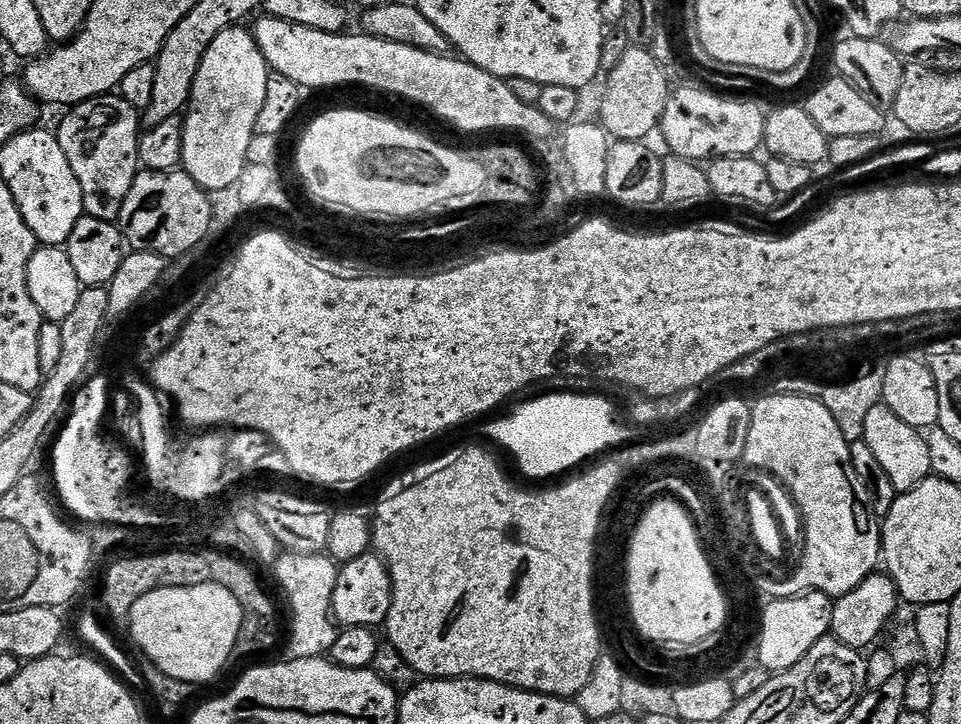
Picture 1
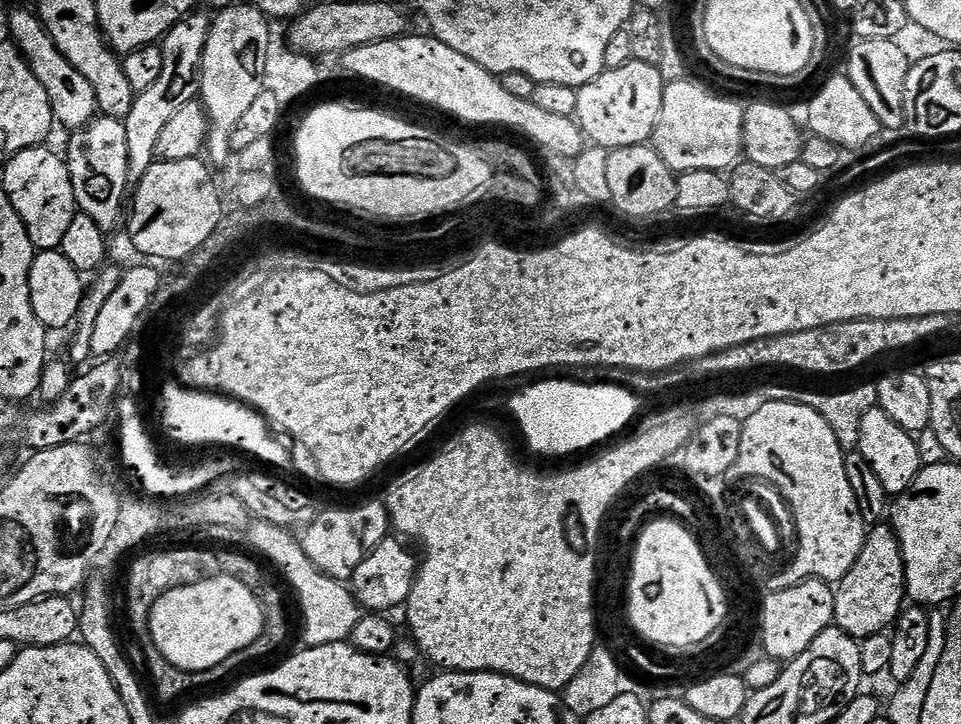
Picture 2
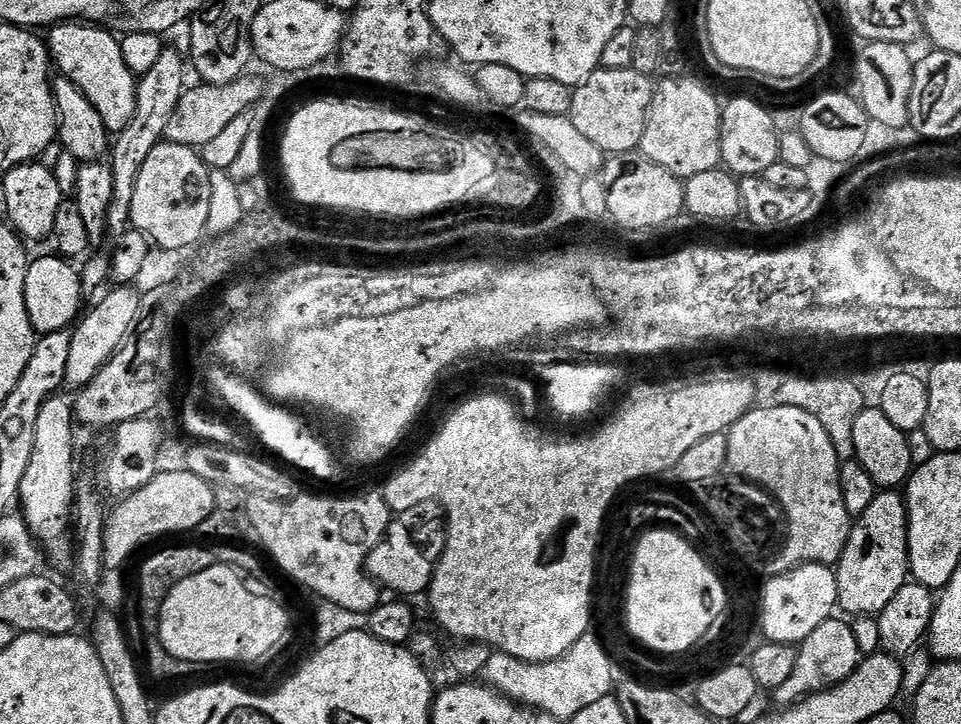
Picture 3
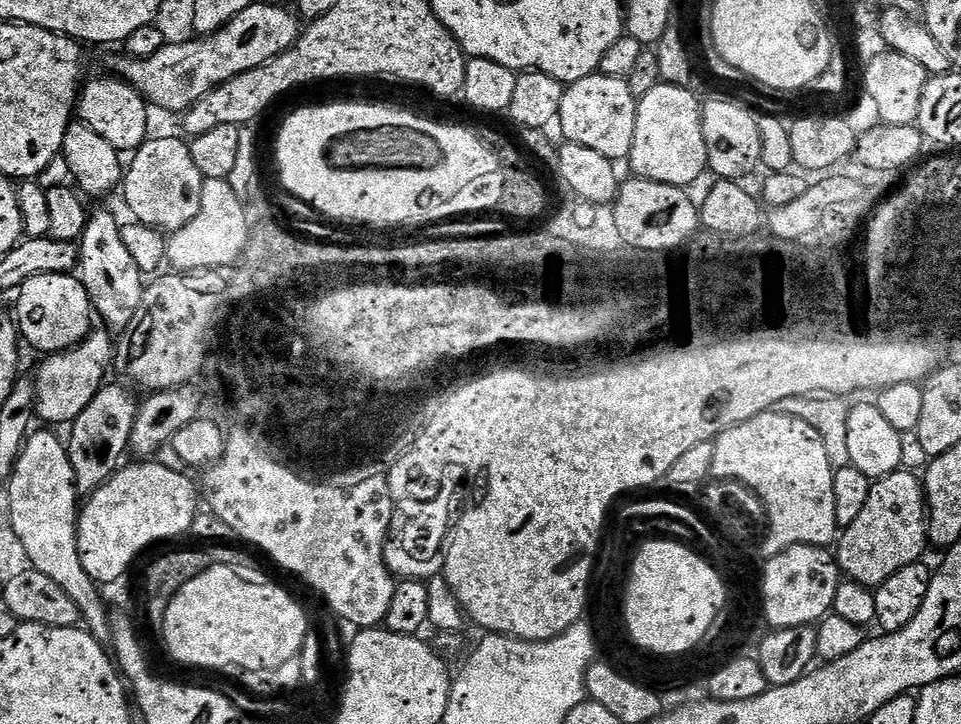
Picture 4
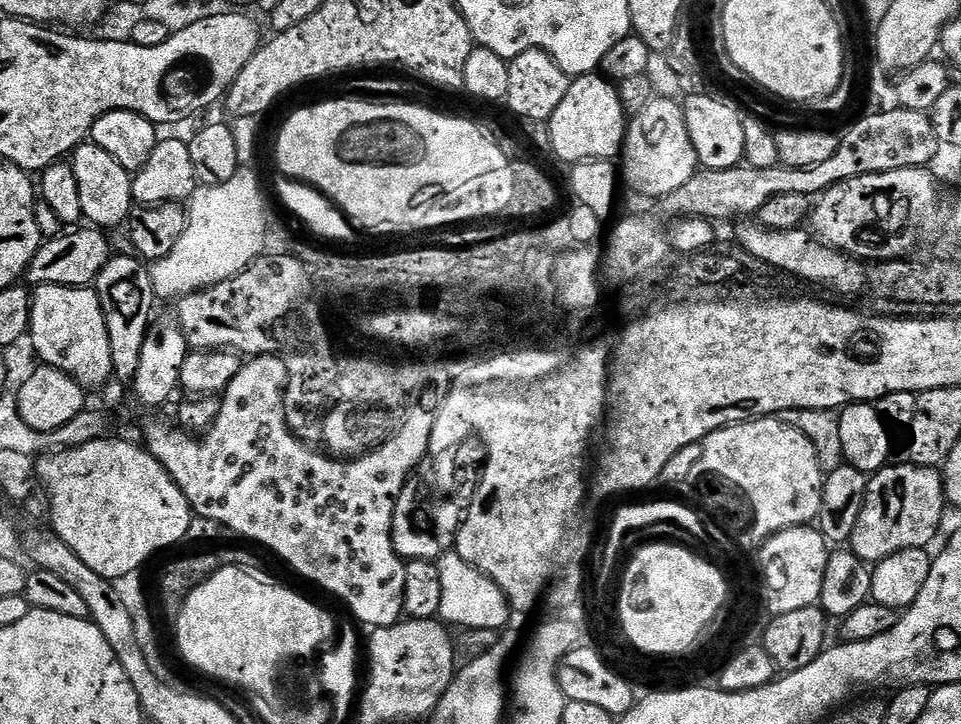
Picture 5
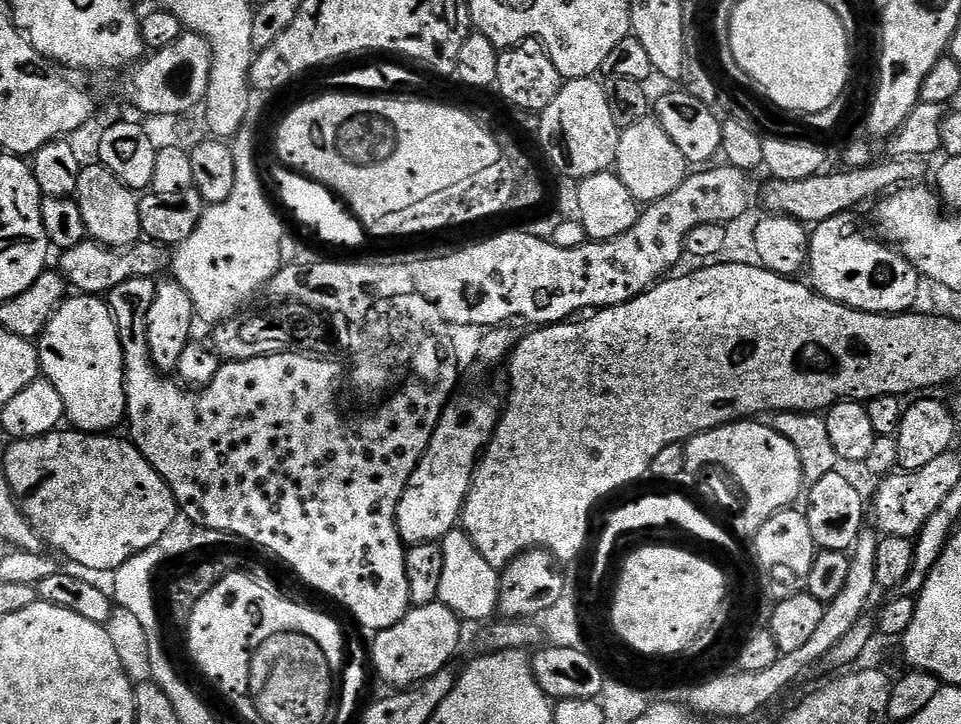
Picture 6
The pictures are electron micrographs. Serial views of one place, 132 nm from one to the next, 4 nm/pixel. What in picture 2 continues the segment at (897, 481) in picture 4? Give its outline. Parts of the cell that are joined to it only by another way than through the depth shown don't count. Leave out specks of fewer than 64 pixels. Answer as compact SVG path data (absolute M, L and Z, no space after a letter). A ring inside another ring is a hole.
M880 522L869 531L862 546L862 554L858 554L858 562L850 566L850 574L838 581L834 591L835 627L841 628L857 642L867 639L870 635L883 633L895 625L896 617L906 604L904 555L895 528Z

